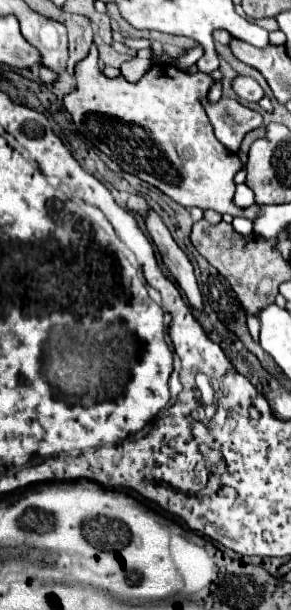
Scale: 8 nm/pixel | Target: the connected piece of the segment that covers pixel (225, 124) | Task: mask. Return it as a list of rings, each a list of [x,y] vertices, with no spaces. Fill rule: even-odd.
[[[208,98],[200,100],[214,130],[256,130],[262,126],[262,116],[234,98],[220,98],[218,102],[208,102]]]

